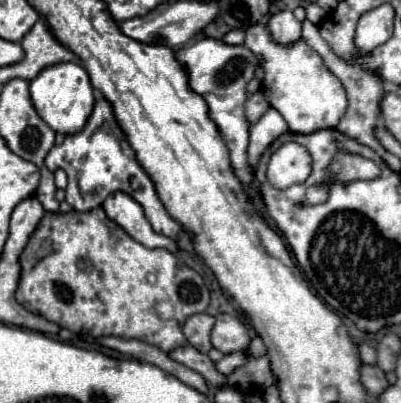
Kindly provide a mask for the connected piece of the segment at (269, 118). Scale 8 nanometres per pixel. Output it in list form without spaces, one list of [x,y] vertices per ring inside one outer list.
[[[268,109],[268,113],[262,115],[262,119],[256,125],[252,125],[250,145],[248,145],[248,161],[252,169],[258,165],[262,151],[266,151],[268,145],[274,139],[278,139],[278,135],[282,135],[282,131],[288,131],[288,125],[282,119],[282,115],[278,115],[278,111],[274,109]]]

